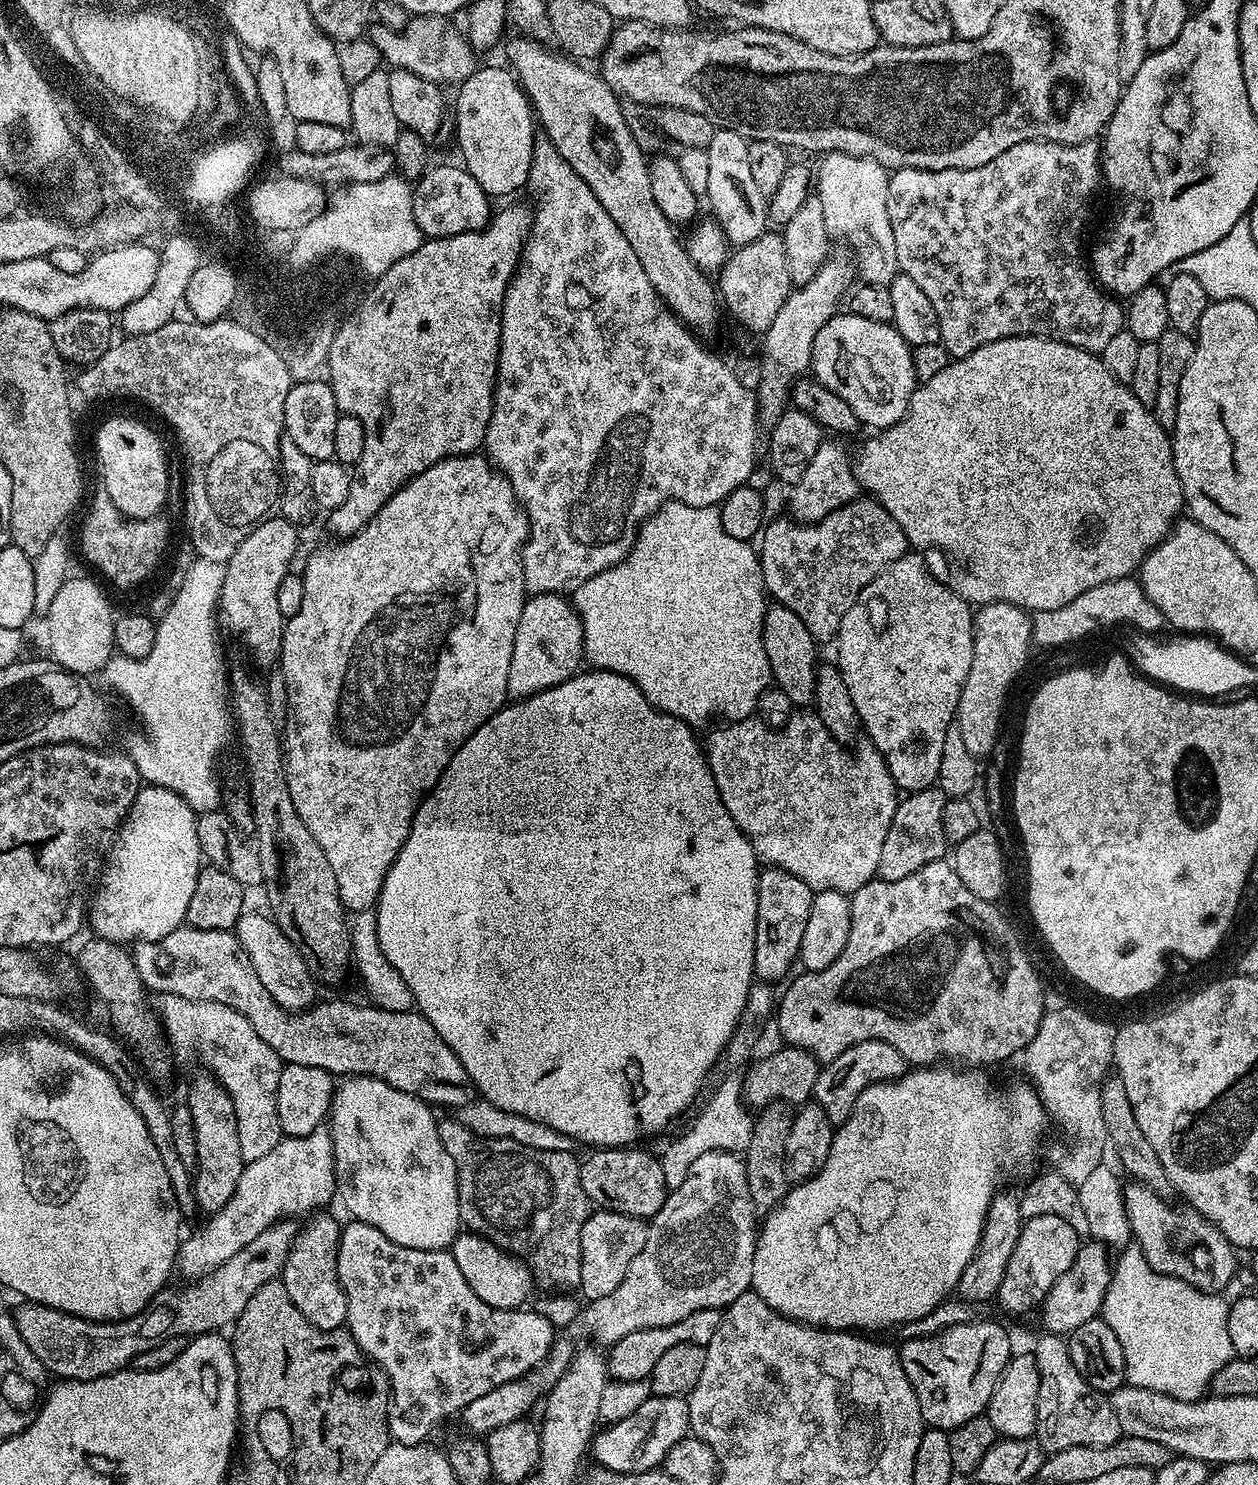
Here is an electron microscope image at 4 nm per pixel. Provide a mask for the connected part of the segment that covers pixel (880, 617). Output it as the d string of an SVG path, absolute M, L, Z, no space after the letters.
M906 554L902 558L890 562L890 566L886 566L886 570L879 572L858 594L854 606L850 606L850 610L846 610L846 618L842 618L842 626L834 637L834 645L836 644L834 660L846 682L846 690L850 690L850 702L854 702L857 721L862 725L863 731L864 728L868 731L867 739L884 755L884 761L894 778L897 789L903 790L905 793L921 792L923 788L933 787L937 783L938 770L942 766L942 746L946 742L948 729L953 727L956 719L956 707L962 694L962 686L966 682L966 674L970 674L970 662L974 662L973 609L968 601L963 600L941 577L940 581L928 569L927 562L920 556L923 555Z

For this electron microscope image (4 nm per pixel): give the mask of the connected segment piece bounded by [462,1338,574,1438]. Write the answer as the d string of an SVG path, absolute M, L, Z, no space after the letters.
M560 1338L553 1339L548 1357L540 1365L533 1367L532 1371L527 1373L526 1378L511 1380L486 1394L482 1394L478 1398L474 1398L474 1402L470 1402L462 1409L464 1424L472 1431L469 1433L473 1437L484 1438L498 1426L502 1426L511 1420L519 1420L525 1414L528 1414L524 1412L531 1410L532 1403L536 1399L539 1401L547 1393L548 1389L558 1382L558 1378L562 1378L564 1372L567 1372L573 1355L574 1347L572 1348L570 1341L560 1340Z

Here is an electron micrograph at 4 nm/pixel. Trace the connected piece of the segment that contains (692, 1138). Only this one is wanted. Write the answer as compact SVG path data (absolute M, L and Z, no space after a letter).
M732 1074L732 1077L721 1082L712 1098L705 1104L704 1111L693 1122L693 1129L678 1137L676 1142L661 1153L660 1165L670 1190L677 1188L685 1181L690 1166L704 1154L713 1151L742 1154L749 1148L754 1118L743 1099L743 1081L734 1076L736 1075Z

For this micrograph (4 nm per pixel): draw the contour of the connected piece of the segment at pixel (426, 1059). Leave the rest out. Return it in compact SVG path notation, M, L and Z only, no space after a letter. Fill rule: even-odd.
M181 926L181 927L179 927L179 928L175 928L175 930L174 930L174 931L173 931L173 932L171 932L171 933L170 933L170 934L166 934L166 935L165 935L165 936L164 936L164 937L163 937L163 938L161 938L161 940L157 940L157 941L155 941L155 940L146 940L146 941L143 941L143 942L140 942L140 943L137 943L137 944L136 944L136 945L135 945L135 948L134 948L134 951L133 951L133 952L132 952L132 961L134 961L134 962L135 962L135 963L136 963L136 969L137 969L137 970L138 970L138 974L139 974L139 975L140 975L140 977L141 977L141 978L142 978L142 982L143 982L143 983L144 983L144 987L145 987L145 989L148 989L148 990L153 990L153 989L152 989L152 988L157 988L157 990L158 990L158 991L157 991L157 993L160 993L160 994L163 994L163 995L165 995L165 996L181 996L181 997L182 997L182 998L186 998L186 999L187 999L187 1000L209 1000L209 1001L210 1001L210 1002L222 1002L222 1006L230 1006L230 1007L231 1007L231 1008L233 1008L233 1009L234 1009L234 1010L238 1010L238 1014L242 1014L242 1015L243 1015L243 1016L244 1016L244 1017L245 1017L245 1018L246 1018L246 1022L250 1022L250 1026L254 1026L254 1030L258 1030L258 1038L262 1038L262 1042L266 1042L266 1046L270 1046L270 1050L274 1050L274 1054L278 1054L278 1055L279 1055L279 1056L280 1056L280 1058L281 1058L281 1061L283 1061L283 1063L284 1063L284 1064L297 1064L297 1065L298 1065L298 1066L318 1066L318 1067L319 1067L319 1068L321 1068L321 1069L322 1069L322 1070L326 1070L326 1071L327 1071L327 1072L330 1072L330 1073L332 1073L332 1075L333 1075L333 1077L336 1077L336 1078L347 1078L347 1077L349 1077L349 1076L373 1076L373 1078L375 1078L375 1080L381 1080L381 1081L382 1081L382 1082L386 1082L386 1083L387 1083L387 1084L389 1084L389 1085L390 1085L390 1086L394 1086L394 1087L395 1087L395 1088L397 1088L397 1089L398 1089L398 1090L402 1090L402 1091L403 1091L403 1092L405 1092L405 1093L406 1093L406 1094L410 1094L410 1095L411 1095L411 1096L419 1096L419 1097L421 1097L421 1098L426 1098L426 1100L427 1100L427 1103L428 1103L428 1104L429 1104L429 1105L432 1105L432 1106L437 1106L437 1105L436 1105L436 1104L446 1104L446 1103L448 1103L448 1102L450 1102L450 1103L452 1103L452 1104L454 1104L454 1103L456 1103L456 1102L457 1102L457 1100L458 1100L458 1101L459 1101L459 1102L458 1102L458 1103L457 1103L457 1104L459 1104L459 1105L462 1105L462 1106L463 1106L463 1105L465 1105L465 1104L467 1104L467 1103L469 1103L469 1100L470 1100L470 1096L467 1096L467 1094L466 1094L466 1093L464 1093L464 1092L460 1092L460 1091L462 1091L462 1090L463 1090L463 1088L464 1088L464 1087L465 1087L465 1088L466 1088L466 1089L467 1089L467 1088L468 1088L468 1087L469 1087L469 1084L470 1084L470 1081L469 1081L469 1079L468 1079L468 1075L467 1075L467 1074L466 1074L466 1070L465 1070L465 1069L464 1069L464 1067L463 1067L463 1066L462 1066L462 1062L458 1062L458 1058L457 1058L457 1057L456 1057L456 1055L455 1055L455 1054L454 1054L454 1050L450 1050L450 1046L446 1046L446 1042L442 1042L442 1034L438 1034L438 1030L434 1030L434 1026L430 1026L430 1022L429 1022L429 1021L428 1021L428 1019L427 1019L427 1018L426 1018L426 1017L425 1017L425 1016L421 1016L421 1015L420 1015L420 1013L419 1013L419 1012L417 1012L417 1011L415 1011L415 1010L409 1010L409 1011L389 1011L389 1010L388 1010L388 1008L386 1008L386 1007L375 1007L375 1006L369 1006L369 1005L368 1005L368 1004L367 1004L367 1003L364 1003L364 1004L365 1004L365 1005L364 1005L364 1004L351 1004L351 1002L350 1002L350 1001L348 1001L348 1000L324 1000L324 999L321 999L321 1000L320 1000L320 1001L319 1001L319 1002L317 1002L317 1003L315 1003L315 1004L313 1004L313 1005L312 1005L312 1007L310 1007L310 1008L305 1008L305 1009L304 1009L304 1011L302 1011L302 1012L288 1012L288 1011L286 1011L286 1009L284 1009L284 1008L283 1008L283 1007L282 1007L282 1006L280 1006L280 1005L279 1005L279 1004L278 1004L278 1002L274 1002L274 998L270 998L270 994L269 994L269 993L268 993L268 991L267 991L267 990L266 990L266 986L262 986L262 978L258 978L258 974L257 974L257 973L256 973L256 971L255 971L255 970L254 970L254 966L253 966L253 965L252 965L252 963L251 963L251 962L250 962L250 958L249 958L249 957L248 957L248 955L247 955L247 954L246 954L246 950L245 950L245 949L244 949L244 948L243 948L243 947L242 947L242 946L241 946L241 945L240 945L240 939L239 939L239 938L237 938L237 936L235 936L235 934L233 934L233 933L232 933L232 932L231 932L231 931L220 931L220 930L218 930L218 929L212 929L212 930L202 930L202 929L196 929L196 928L192 928L192 927L189 927L189 926ZM440 1088L453 1088L453 1090L454 1090L454 1091L456 1091L456 1092L460 1092L460 1093L458 1093L458 1094L456 1094L456 1093L454 1093L454 1092L452 1092L452 1093L450 1093L450 1092L440 1092Z

